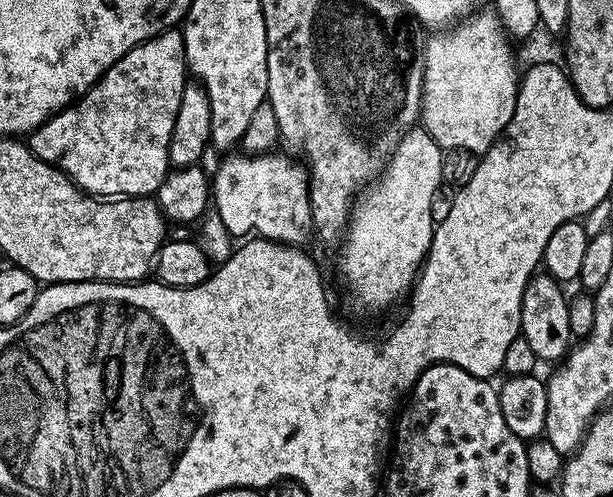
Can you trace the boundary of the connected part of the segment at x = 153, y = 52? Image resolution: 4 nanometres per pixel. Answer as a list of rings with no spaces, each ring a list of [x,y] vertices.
[[[180,30],[159,32],[154,38],[143,40],[134,50],[130,50],[102,78],[94,85],[85,96],[80,97],[75,104],[69,104],[58,114],[54,114],[42,126],[38,126],[27,137],[26,143],[31,152],[42,162],[52,164],[60,172],[64,172],[72,183],[77,184],[82,192],[97,198],[131,198],[134,196],[151,197],[162,186],[162,182],[168,177],[170,165],[168,163],[168,151],[170,150],[170,134],[174,134],[174,118],[178,118],[178,102],[182,102],[182,90],[186,83],[186,65],[184,63],[184,33]]]

